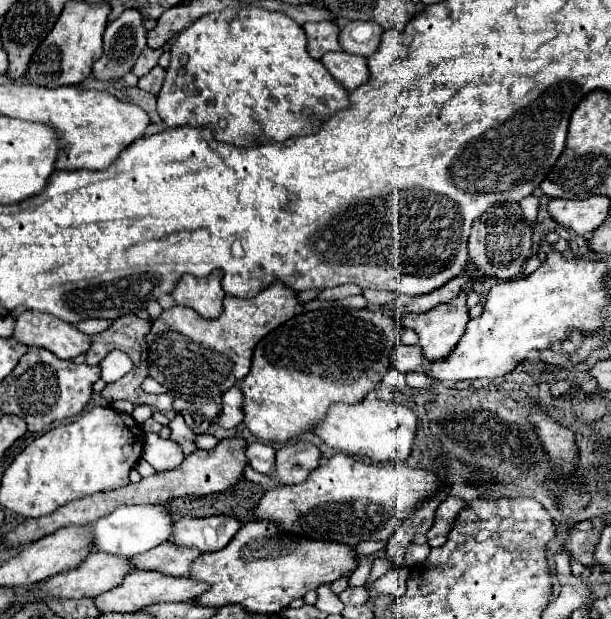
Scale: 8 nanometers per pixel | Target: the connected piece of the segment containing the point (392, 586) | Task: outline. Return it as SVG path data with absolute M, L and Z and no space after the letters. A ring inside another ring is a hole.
M398 567L388 573L384 573L380 579L376 579L372 585L382 587L382 593L390 593L392 597L402 597L406 593L406 581L408 581L408 569Z

